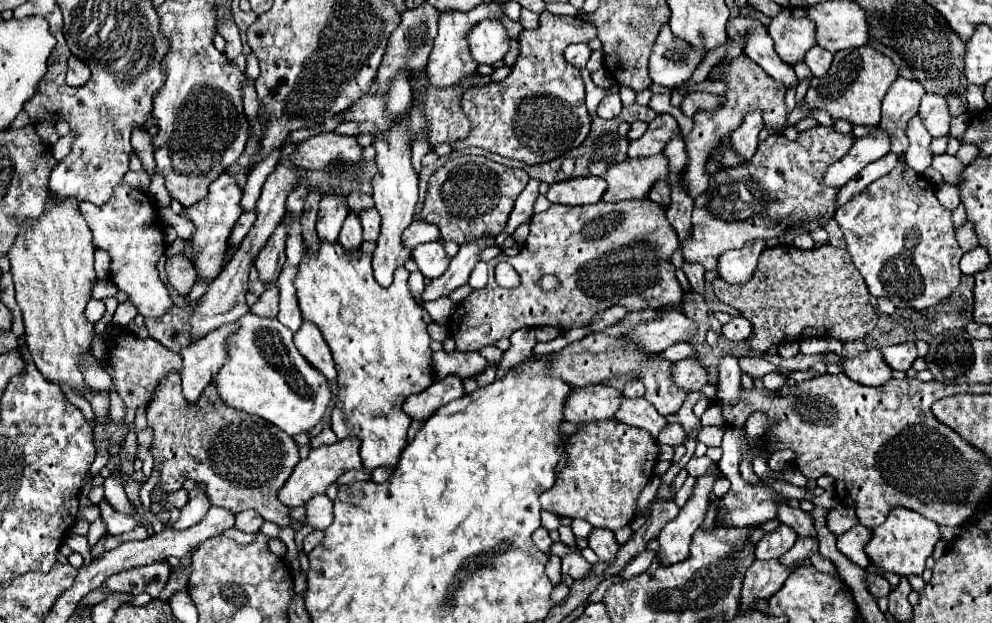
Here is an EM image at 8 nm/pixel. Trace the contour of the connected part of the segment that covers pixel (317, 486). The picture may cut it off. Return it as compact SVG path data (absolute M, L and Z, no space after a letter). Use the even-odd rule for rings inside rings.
M344 439L344 441L336 441L334 445L322 445L318 449L312 449L310 455L296 465L290 479L278 491L278 499L288 507L306 505L306 501L310 501L310 497L324 495L328 485L336 483L336 479L350 469L358 469L358 471L364 469L362 459L360 459L360 441L358 439Z

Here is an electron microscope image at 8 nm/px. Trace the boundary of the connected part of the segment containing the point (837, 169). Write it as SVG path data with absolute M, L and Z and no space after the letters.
M880 127L854 141L852 149L836 163L832 163L824 175L826 185L842 187L854 179L868 163L884 157L890 151L890 135Z

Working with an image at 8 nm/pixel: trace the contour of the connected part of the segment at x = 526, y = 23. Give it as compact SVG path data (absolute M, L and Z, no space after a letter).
M522 9L522 15L520 15L520 23L524 29L536 29L540 25L540 17L528 9Z

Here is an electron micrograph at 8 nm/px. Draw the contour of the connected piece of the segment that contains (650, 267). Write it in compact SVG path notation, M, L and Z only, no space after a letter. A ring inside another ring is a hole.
M650 199L640 201L598 201L586 207L570 205L552 205L548 211L538 213L530 221L530 235L526 245L516 257L498 255L488 261L490 279L484 289L472 291L464 301L456 305L456 311L450 319L448 333L456 341L458 351L478 351L486 345L494 345L502 337L510 337L516 329L524 327L542 327L550 325L562 333L574 327L586 327L590 319L602 309L612 305L622 305L630 311L638 309L662 309L662 305L678 305L684 297L680 283L676 281L676 267L670 263L670 255L680 247L678 235L666 219L666 209L652 203ZM500 261L508 261L520 275L520 285L514 289L504 289L494 281L494 267ZM542 275L554 275L558 287L552 291L542 291Z

